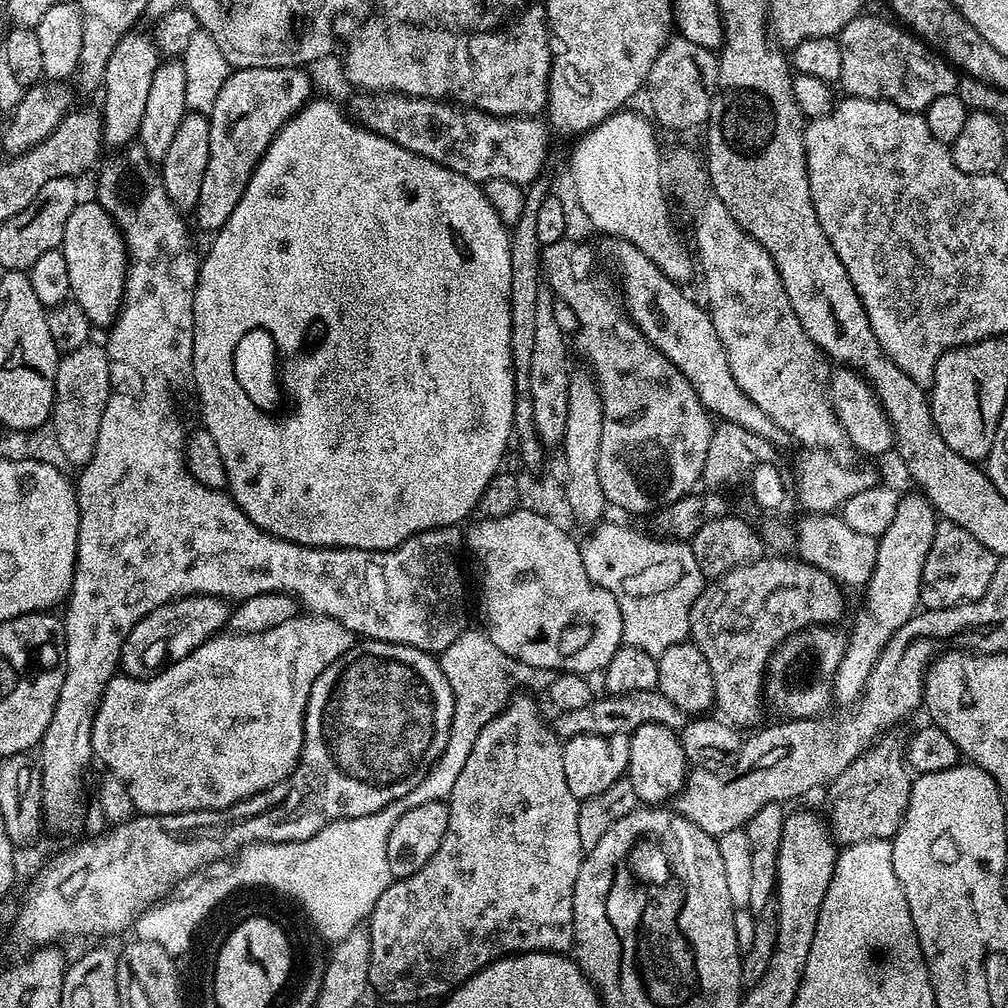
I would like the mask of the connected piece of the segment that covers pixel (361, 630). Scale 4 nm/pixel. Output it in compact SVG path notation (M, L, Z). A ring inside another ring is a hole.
M159 171L144 172L140 180L132 176L128 185L120 176L111 176L104 172L100 176L100 189L97 190L95 199L112 215L112 219L119 224L125 236L128 246L130 265L128 269L128 283L124 292L124 302L120 315L116 317L111 325L106 347L108 349L108 361L112 363L110 378L112 379L112 396L106 402L106 410L102 414L102 430L98 430L98 446L94 450L94 458L89 464L83 465L84 472L78 479L78 495L80 498L80 550L76 574L72 579L72 590L68 593L66 607L62 612L64 621L64 637L66 638L66 666L64 667L64 681L60 691L60 701L54 706L54 714L50 718L50 726L38 745L40 793L42 794L41 808L44 809L44 822L50 829L56 832L76 832L84 824L84 775L88 772L88 763L93 763L92 755L92 723L96 717L96 708L100 705L100 695L106 690L106 686L117 675L120 662L120 651L134 626L150 610L158 610L158 606L168 604L172 600L181 600L184 596L218 596L229 602L249 600L258 594L267 592L281 592L287 596L293 596L297 604L305 613L313 616L328 616L334 622L338 622L350 633L360 638L369 640L389 640L399 644L409 644L423 652L439 654L448 649L450 644L457 640L469 627L468 624L468 596L464 593L464 572L460 569L460 551L466 548L466 536L456 526L446 528L431 528L429 532L420 532L412 536L406 542L402 542L396 548L389 548L386 552L367 552L365 548L307 548L305 544L295 544L289 540L279 540L264 532L245 512L232 501L227 491L210 486L202 486L194 478L194 474L188 469L186 459L186 441L190 435L188 423L192 420L192 411L198 408L198 397L196 395L196 379L192 369L192 355L194 354L194 294L196 293L196 279L200 273L200 260L198 252L192 249L192 240L188 237L188 224L183 220L181 209L170 202L166 194L164 180Z

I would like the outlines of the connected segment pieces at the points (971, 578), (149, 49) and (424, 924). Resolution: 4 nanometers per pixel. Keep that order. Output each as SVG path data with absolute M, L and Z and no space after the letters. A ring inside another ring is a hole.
M941 519L936 525L934 542L930 545L930 554L926 554L926 562L922 566L922 582L920 583L920 603L925 609L957 608L963 604L974 602L986 594L990 580L994 578L998 557L974 534L962 530L954 522Z
M147 31L127 32L114 46L110 62L106 62L106 74L102 85L104 110L102 109L104 143L110 149L124 148L135 141L142 126L142 113L146 111L146 102L150 95L150 86L154 83L154 70L162 63L162 57Z
M521 695L519 698L513 699L508 707L494 717L478 734L478 738L474 738L474 750L470 750L470 758L466 758L466 766L462 766L462 770L458 774L458 778L454 782L454 790L449 794L446 801L448 805L448 813L450 814L450 822L446 826L446 834L442 838L442 846L438 846L438 850L434 854L434 858L430 858L430 862L426 862L426 866L422 866L422 870L418 870L418 874L407 876L404 880L393 879L386 890L382 890L382 898L378 898L378 902L374 902L374 910L372 915L366 921L366 931L370 938L370 966L368 967L368 983L371 991L377 992L384 1000L389 1000L392 1004L416 1004L419 1000L432 1000L444 998L460 985L467 982L477 972L493 964L496 960L502 960L506 956L514 956L525 952L554 952L564 954L573 947L572 942L572 903L574 902L574 882L578 878L578 870L580 863L585 858L585 852L582 850L582 842L578 839L578 810L580 809L580 801L576 799L574 794L570 794L570 785L566 782L566 770L562 767L562 754L564 746L561 737L557 736L553 725L544 721L544 716L540 713L540 708L531 700L530 697Z

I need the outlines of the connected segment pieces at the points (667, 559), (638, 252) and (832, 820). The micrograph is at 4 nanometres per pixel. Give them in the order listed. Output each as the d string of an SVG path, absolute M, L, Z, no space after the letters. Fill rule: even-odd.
M600 522L591 529L588 541L581 547L582 562L586 574L598 587L606 588L617 599L621 608L621 620L624 627L623 643L646 650L646 654L659 658L670 646L683 644L689 639L690 610L704 589L706 577L698 566L692 553L691 543L668 542L659 544L646 536L631 532L624 524L606 524Z
M628 240L617 243L616 260L620 263L619 287L622 289L622 303L632 321L640 328L640 333L648 339L654 347L666 354L682 374L694 386L698 398L715 417L721 416L721 421L738 424L748 431L758 434L773 449L780 450L790 444L790 437L786 430L782 430L775 422L750 398L746 398L744 391L738 386L730 368L728 355L722 346L722 338L718 338L718 330L714 330L712 315L707 307L695 304L684 293L681 285L675 284L638 246Z
M892 734L877 739L872 747L854 758L854 762L850 762L850 766L846 766L846 770L842 770L842 774L827 785L826 820L830 825L831 839L840 846L871 840L891 841L904 820L913 781L914 776L906 763L906 752L901 742L899 744Z

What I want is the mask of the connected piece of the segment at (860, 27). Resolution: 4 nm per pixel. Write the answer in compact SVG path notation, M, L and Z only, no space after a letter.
M866 15L853 18L838 35L842 50L842 74L838 84L845 88L847 95L885 100L902 110L920 114L936 98L957 91L958 72L953 65L899 23Z

